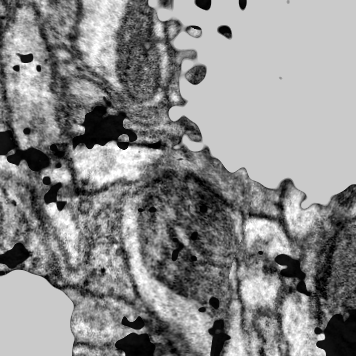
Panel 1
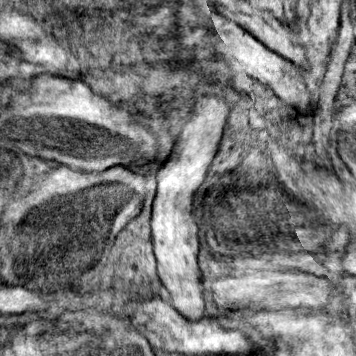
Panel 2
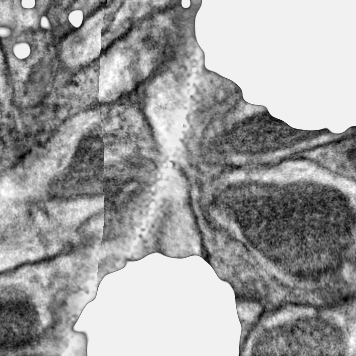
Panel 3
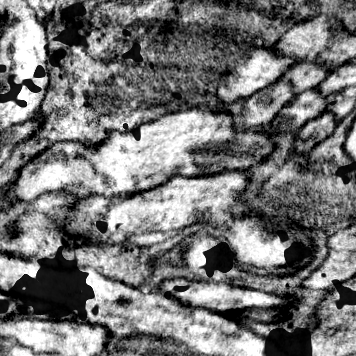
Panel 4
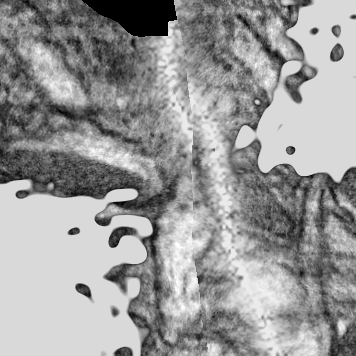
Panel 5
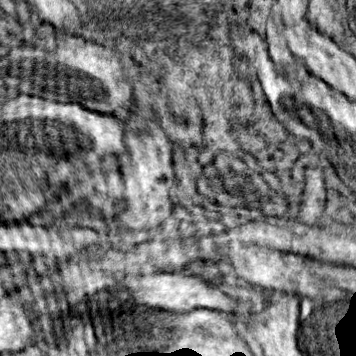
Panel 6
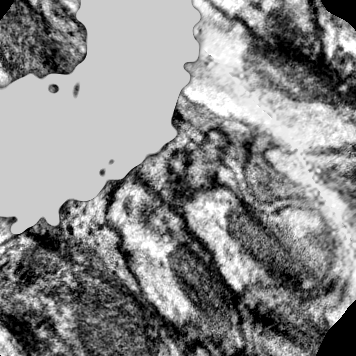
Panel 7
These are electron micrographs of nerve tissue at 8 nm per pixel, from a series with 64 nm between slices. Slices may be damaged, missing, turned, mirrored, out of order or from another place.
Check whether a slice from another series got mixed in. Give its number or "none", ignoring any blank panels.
none

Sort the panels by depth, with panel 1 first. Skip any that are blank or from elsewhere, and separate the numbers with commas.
1, 3, 2, 5, 6, 7, 4

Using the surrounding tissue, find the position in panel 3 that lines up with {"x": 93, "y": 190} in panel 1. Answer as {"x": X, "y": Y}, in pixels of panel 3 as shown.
{"x": 139, "y": 106}

